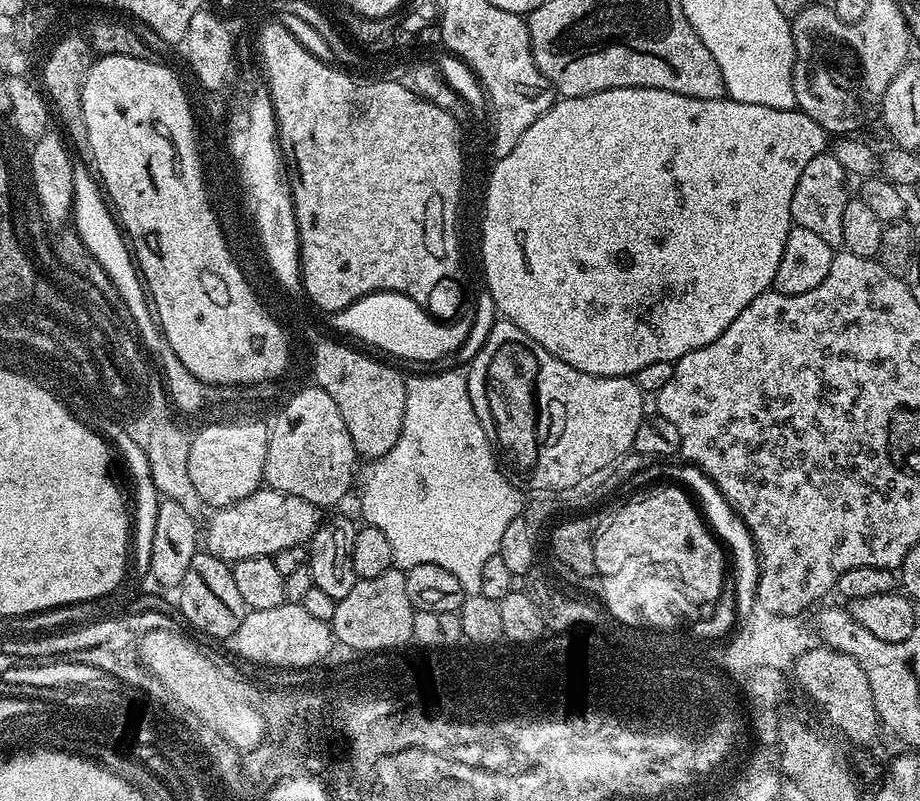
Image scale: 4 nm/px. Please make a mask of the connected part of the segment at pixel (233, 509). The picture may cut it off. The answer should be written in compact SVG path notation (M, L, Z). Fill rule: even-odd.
M261 486L254 494L211 514L206 551L229 562L259 556L273 557L287 548L299 548L318 527L316 505L267 486Z

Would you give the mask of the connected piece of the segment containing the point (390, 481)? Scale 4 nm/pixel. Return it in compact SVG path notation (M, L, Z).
M453 370L451 372L438 372L429 375L413 375L407 381L406 414L402 418L402 432L398 434L398 442L394 442L394 446L385 456L381 456L379 460L371 461L367 465L368 469L365 470L364 477L362 477L363 472L359 477L358 492L360 488L360 512L364 515L363 523L382 530L382 534L386 534L386 538L390 542L390 550L392 551L395 567L407 570L423 564L442 566L442 570L450 570L450 574L454 574L454 578L458 578L458 582L462 585L462 590L465 594L479 596L482 590L482 566L486 566L486 562L492 555L490 555L490 536L488 536L488 530L486 530L488 526L486 526L486 518L484 518L484 496L482 496L482 492L474 492L474 490L504 490L504 525L506 526L510 526L508 518L515 518L523 513L526 496L521 489L515 488L507 476L504 475L501 465L494 455L494 448L490 443L490 436L486 431L485 421L482 419L482 416L482 421L480 421L480 416L476 413L475 406L472 405L475 403L474 397L468 392L468 381L463 375L460 377L460 374L459 371Z

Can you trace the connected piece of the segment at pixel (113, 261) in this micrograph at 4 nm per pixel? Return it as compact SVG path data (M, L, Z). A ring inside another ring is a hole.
M82 158L72 160L73 170L73 202L71 217L74 230L78 233L81 242L88 248L90 254L101 263L102 269L112 280L114 286L128 284L126 280L132 278L132 268L128 265L128 257L125 256L129 248L129 241L121 230L97 177L92 173L89 163Z

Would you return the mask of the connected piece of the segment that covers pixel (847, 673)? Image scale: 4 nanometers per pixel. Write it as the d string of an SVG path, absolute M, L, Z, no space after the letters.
M819 646L809 652L801 651L794 660L796 680L800 688L816 703L816 708L837 728L839 735L852 744L868 744L876 736L878 717L874 706L874 694L870 694L870 682L864 667L853 656L838 652L835 648Z

